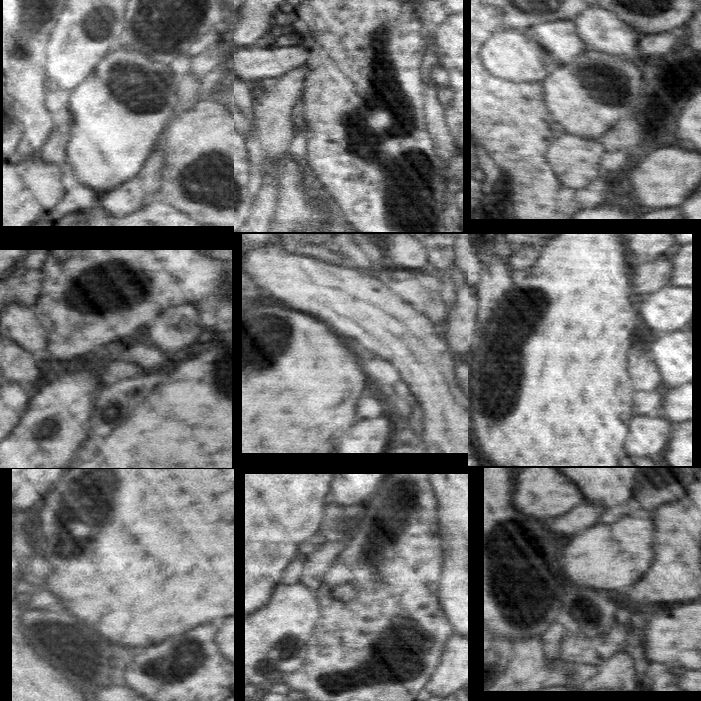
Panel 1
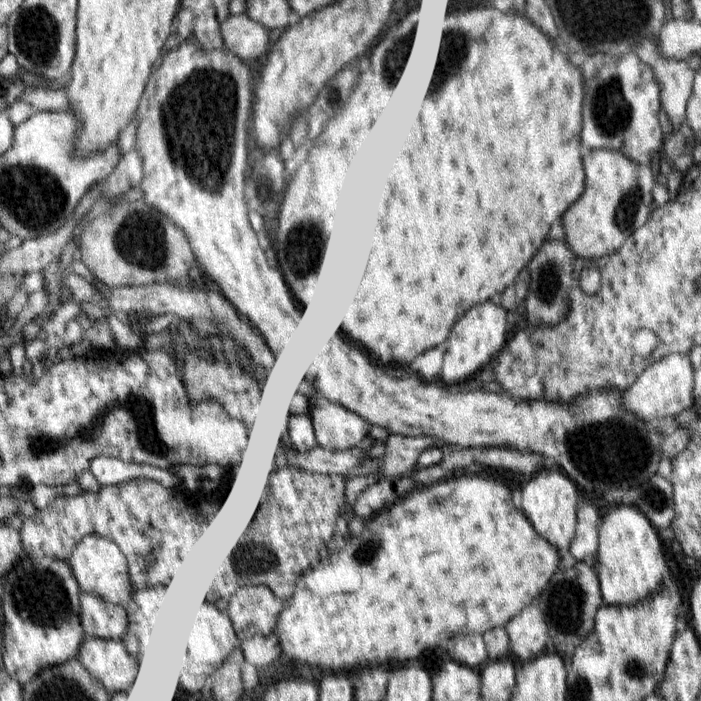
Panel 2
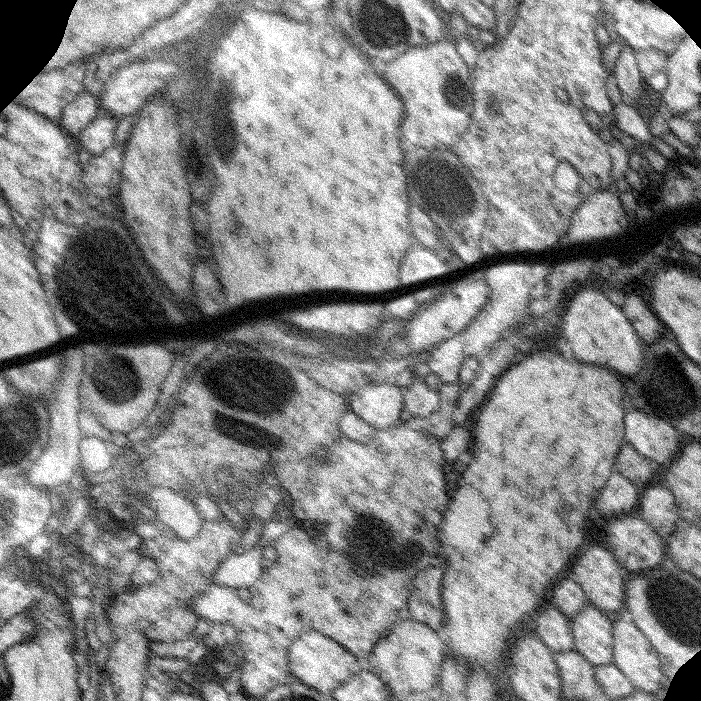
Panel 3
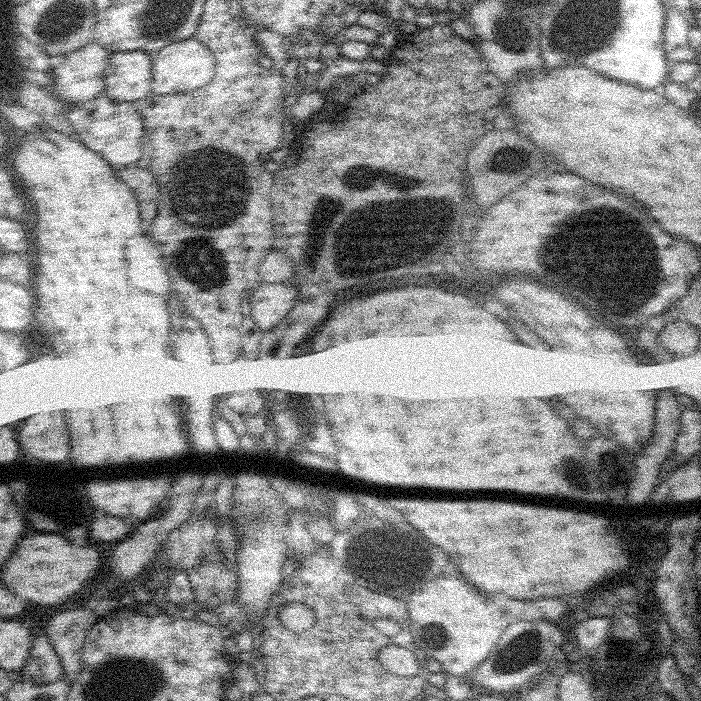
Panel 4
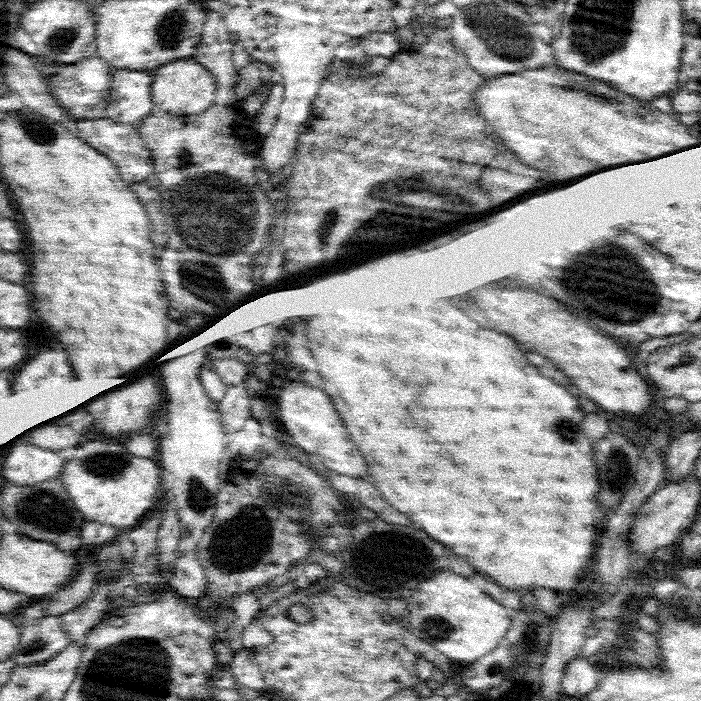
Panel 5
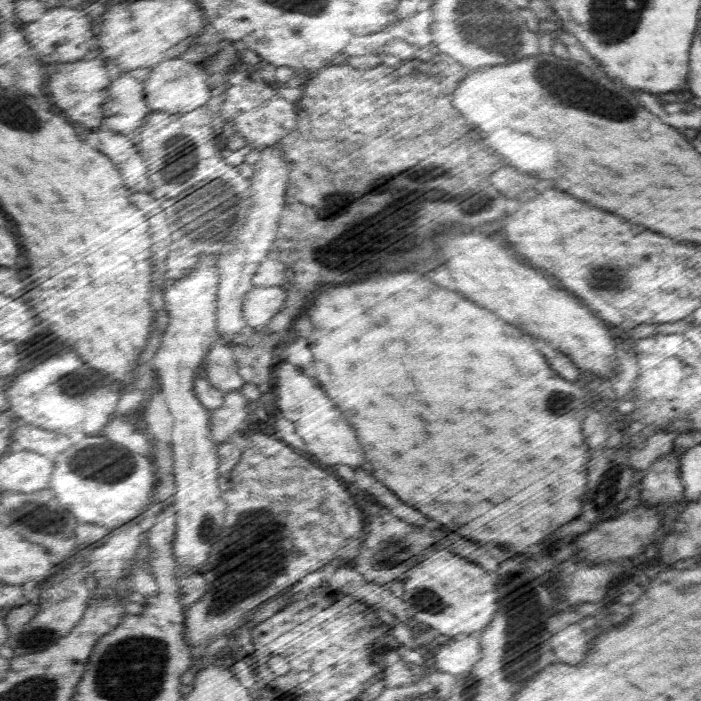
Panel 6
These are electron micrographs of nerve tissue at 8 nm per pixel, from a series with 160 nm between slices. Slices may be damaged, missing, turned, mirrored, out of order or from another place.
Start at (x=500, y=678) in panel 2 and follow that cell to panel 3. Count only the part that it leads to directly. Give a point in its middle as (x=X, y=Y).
(x=659, y=507)

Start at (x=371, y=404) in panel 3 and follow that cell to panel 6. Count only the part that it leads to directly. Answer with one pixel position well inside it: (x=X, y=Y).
(x=261, y=304)

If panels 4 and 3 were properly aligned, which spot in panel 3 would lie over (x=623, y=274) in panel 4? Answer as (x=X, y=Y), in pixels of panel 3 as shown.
(x=96, y=265)

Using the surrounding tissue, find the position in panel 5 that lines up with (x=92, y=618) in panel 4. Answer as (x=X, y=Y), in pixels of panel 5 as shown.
(x=89, y=615)

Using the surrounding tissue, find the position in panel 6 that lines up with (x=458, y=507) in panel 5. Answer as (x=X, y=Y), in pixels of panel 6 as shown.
(x=455, y=495)

